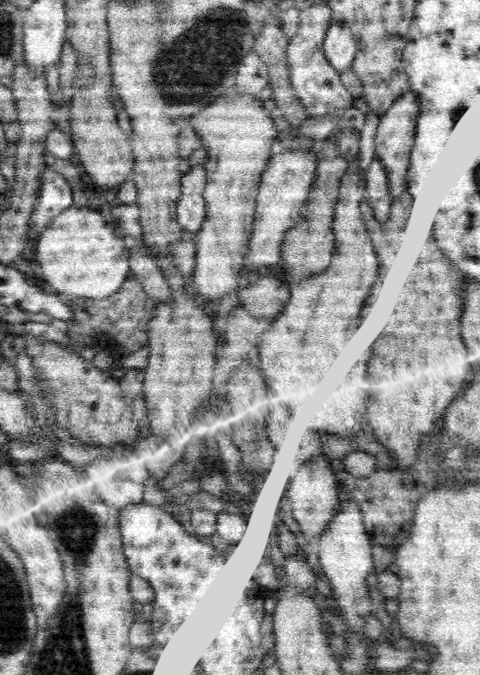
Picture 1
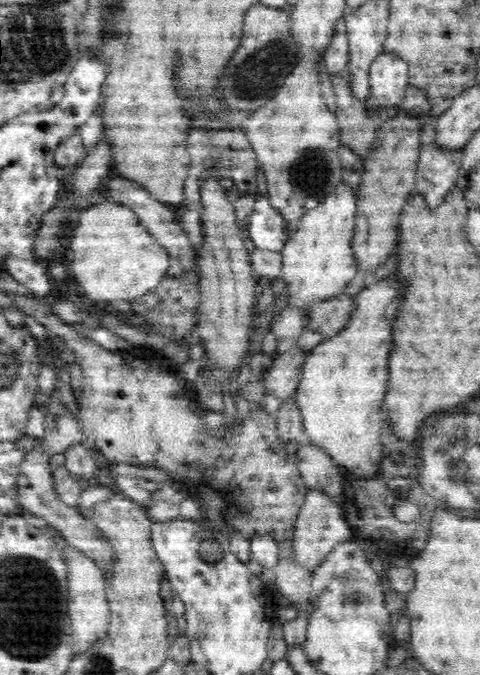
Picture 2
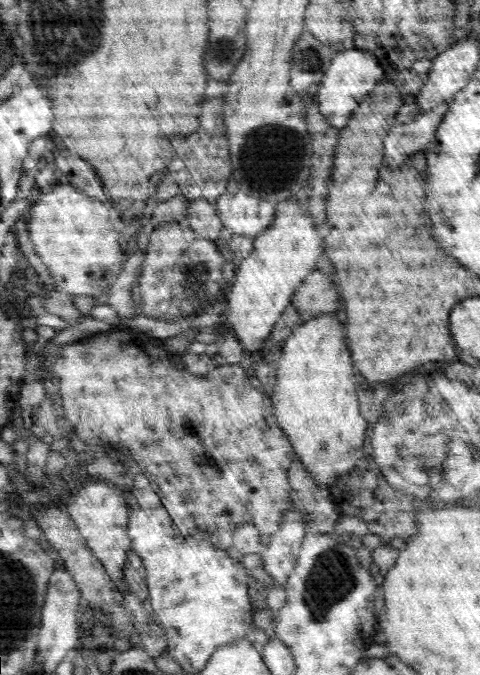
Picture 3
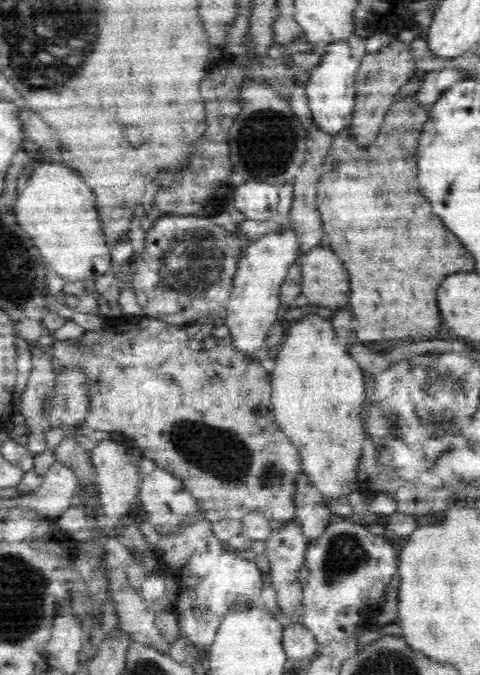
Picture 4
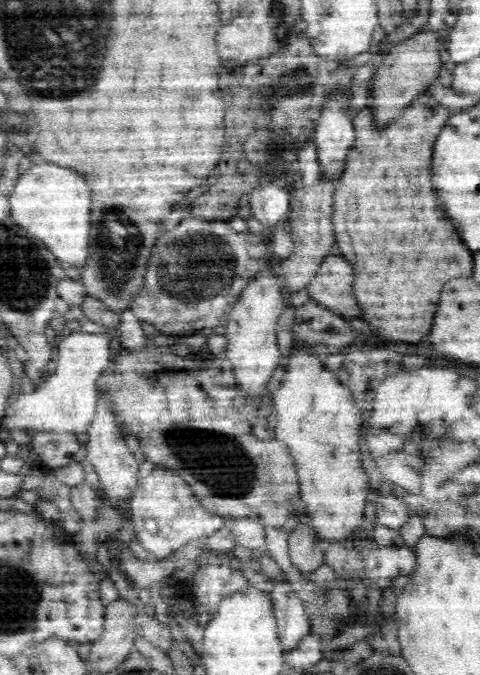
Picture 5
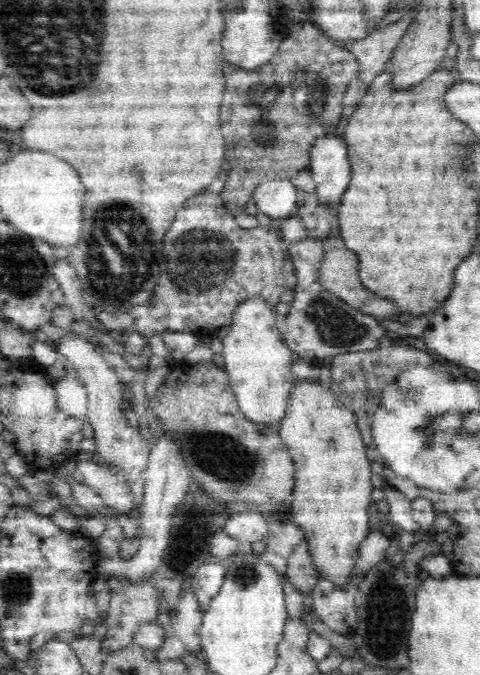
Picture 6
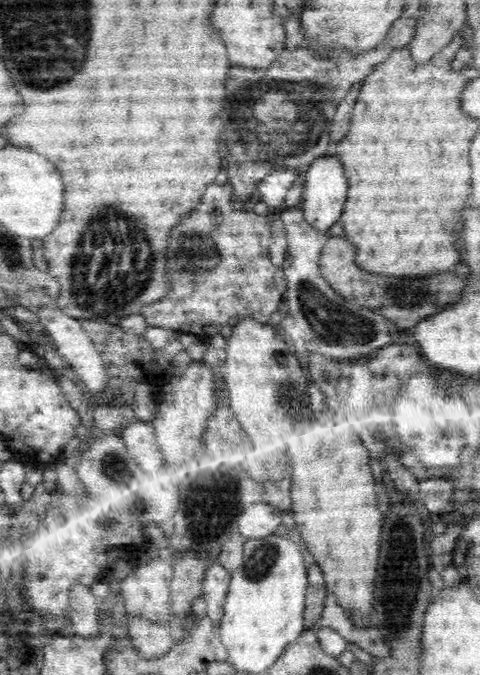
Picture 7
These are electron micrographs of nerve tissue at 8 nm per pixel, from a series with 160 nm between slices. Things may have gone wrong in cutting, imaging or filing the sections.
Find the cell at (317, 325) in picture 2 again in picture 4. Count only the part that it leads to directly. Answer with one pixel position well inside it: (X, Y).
(325, 281)

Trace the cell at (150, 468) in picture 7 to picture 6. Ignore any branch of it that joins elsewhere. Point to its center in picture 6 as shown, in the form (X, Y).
(116, 441)

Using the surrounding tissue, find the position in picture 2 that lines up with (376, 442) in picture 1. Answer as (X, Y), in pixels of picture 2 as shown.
(391, 455)

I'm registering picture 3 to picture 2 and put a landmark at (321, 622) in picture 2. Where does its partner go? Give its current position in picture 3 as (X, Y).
(302, 608)

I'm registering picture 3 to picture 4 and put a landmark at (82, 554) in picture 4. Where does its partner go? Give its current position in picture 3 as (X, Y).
(76, 561)

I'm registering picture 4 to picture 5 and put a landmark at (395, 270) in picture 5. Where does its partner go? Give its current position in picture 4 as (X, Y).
(392, 253)

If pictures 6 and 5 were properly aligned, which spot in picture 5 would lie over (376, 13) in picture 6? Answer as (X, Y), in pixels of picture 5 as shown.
(376, 13)

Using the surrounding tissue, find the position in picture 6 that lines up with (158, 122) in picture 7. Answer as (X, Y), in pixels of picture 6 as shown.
(162, 125)

